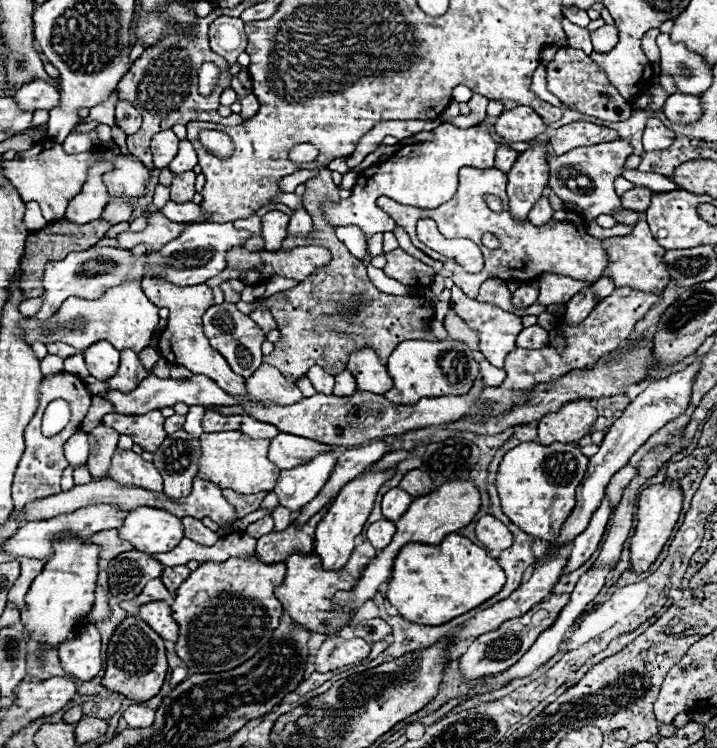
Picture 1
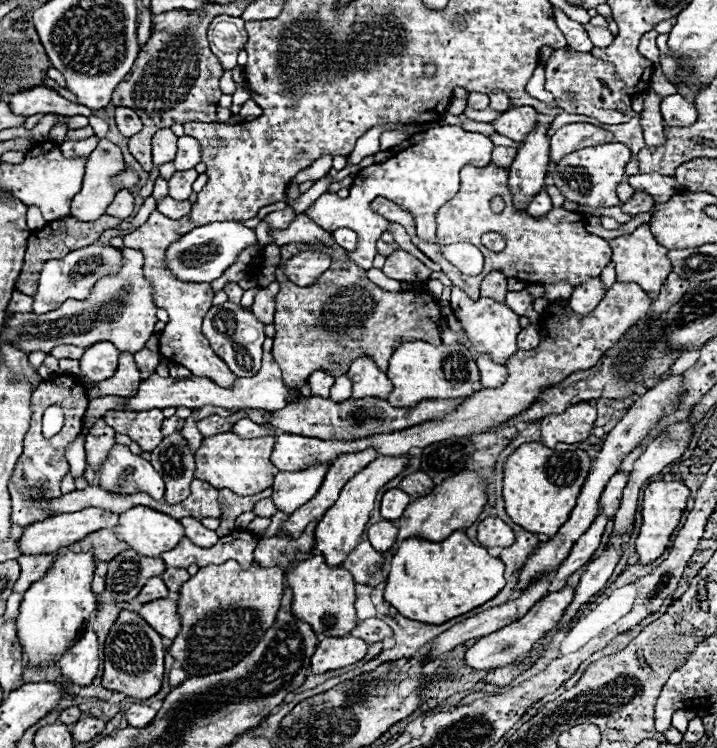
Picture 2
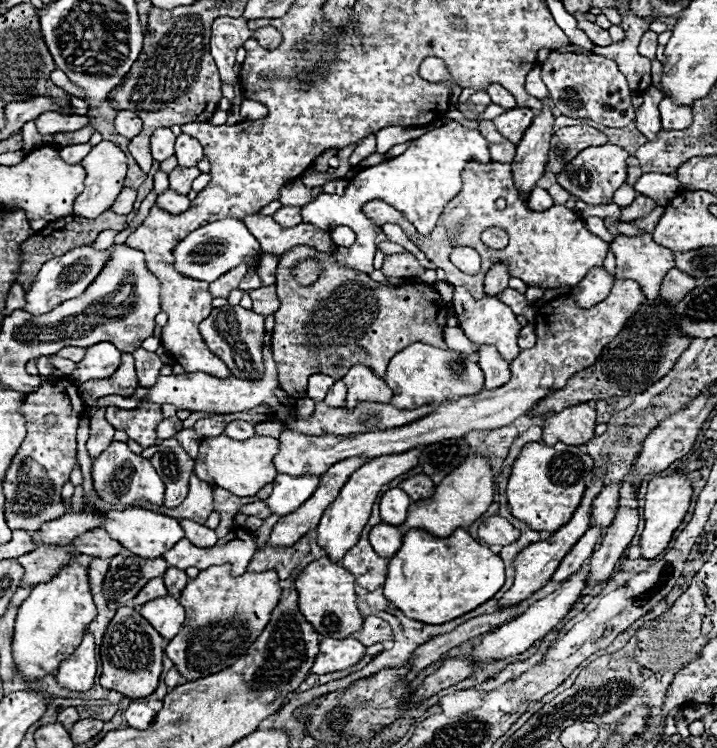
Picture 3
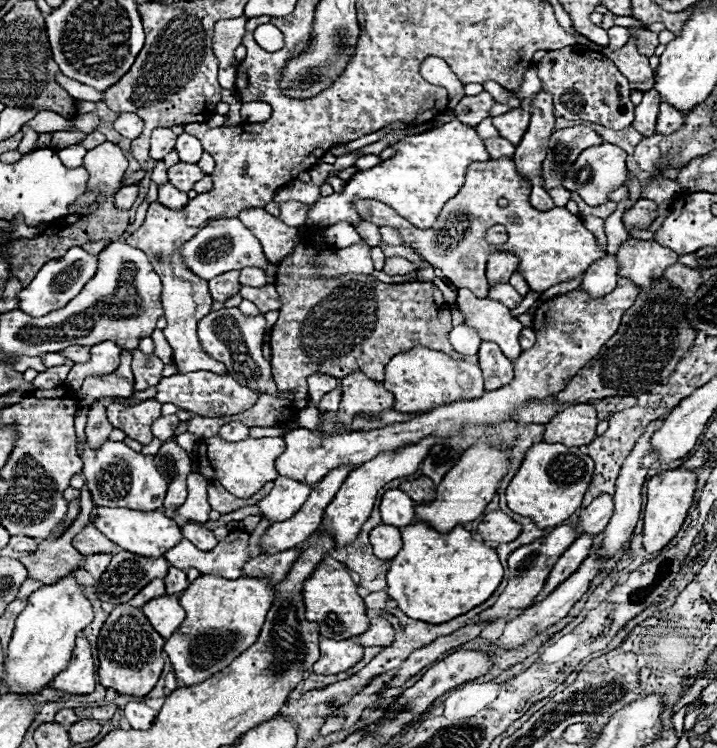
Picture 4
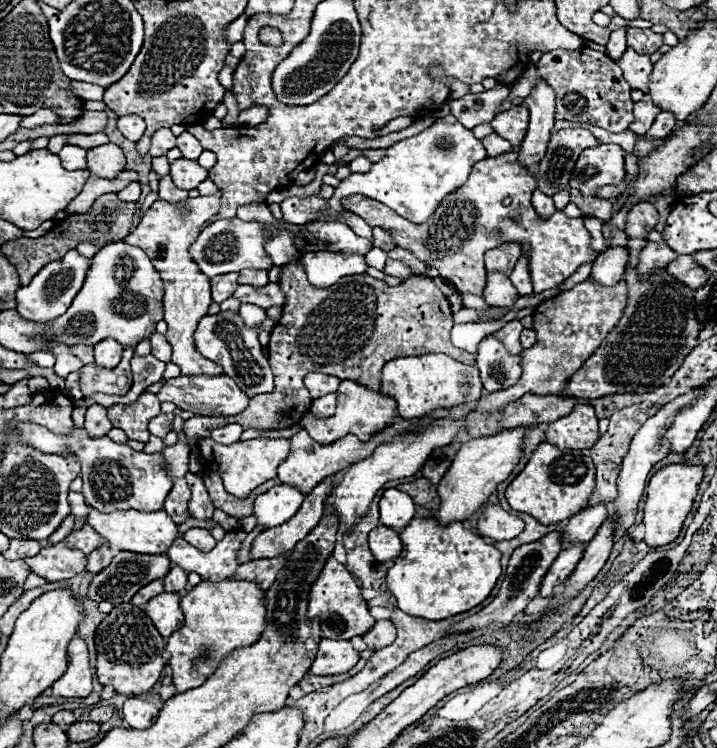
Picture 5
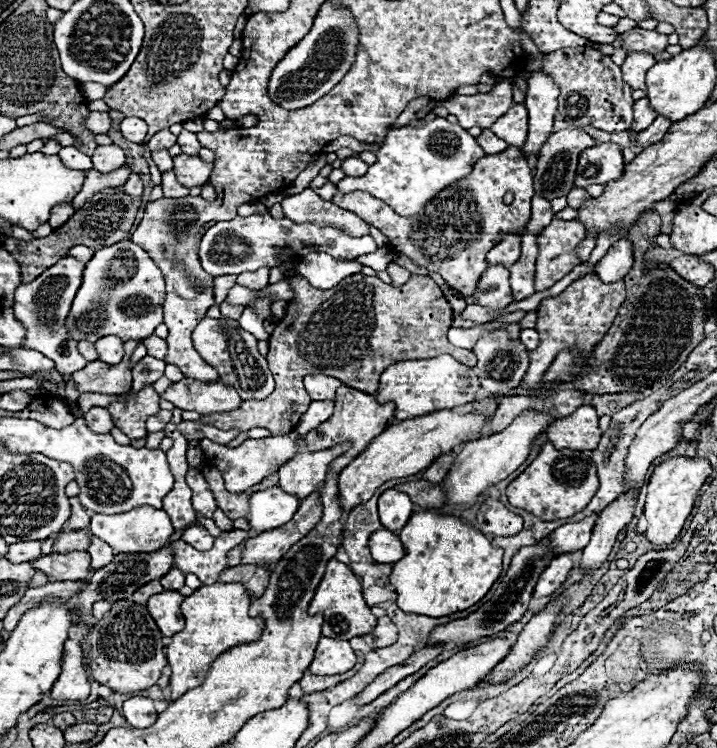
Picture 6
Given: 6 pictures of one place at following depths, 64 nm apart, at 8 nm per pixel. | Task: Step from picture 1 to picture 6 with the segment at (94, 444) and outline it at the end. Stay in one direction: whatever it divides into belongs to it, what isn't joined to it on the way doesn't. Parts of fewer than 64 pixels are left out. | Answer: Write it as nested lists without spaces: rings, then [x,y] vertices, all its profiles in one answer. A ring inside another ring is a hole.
[[[94,406],[88,414],[84,414],[84,418],[86,418],[86,424],[90,426],[90,430],[94,430],[96,434],[106,434],[114,428],[110,412],[102,406]]]

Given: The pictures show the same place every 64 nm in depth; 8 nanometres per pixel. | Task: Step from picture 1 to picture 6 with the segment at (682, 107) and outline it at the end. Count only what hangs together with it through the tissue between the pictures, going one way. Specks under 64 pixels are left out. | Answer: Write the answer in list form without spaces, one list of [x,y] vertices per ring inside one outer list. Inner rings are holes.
[[[658,116],[658,118],[652,122],[650,128],[638,132],[638,136],[636,136],[636,146],[640,146],[640,148],[648,148],[648,146],[660,142],[662,136],[666,134],[666,130],[668,130],[670,126],[672,126],[672,122],[670,122],[668,118]]]

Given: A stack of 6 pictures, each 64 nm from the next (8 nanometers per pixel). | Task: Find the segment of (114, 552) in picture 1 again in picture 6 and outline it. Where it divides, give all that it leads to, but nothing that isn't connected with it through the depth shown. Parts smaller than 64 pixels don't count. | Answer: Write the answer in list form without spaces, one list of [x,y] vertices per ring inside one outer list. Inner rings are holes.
[[[76,530],[76,532],[62,532],[58,536],[54,536],[54,552],[70,552],[70,550],[88,550],[90,546],[90,534],[84,530]]]

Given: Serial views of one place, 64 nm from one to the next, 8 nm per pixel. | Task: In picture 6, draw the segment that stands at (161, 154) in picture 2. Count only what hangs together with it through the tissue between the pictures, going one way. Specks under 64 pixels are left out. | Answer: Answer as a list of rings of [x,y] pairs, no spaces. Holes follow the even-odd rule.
[[[160,130],[156,132],[150,142],[148,142],[148,148],[154,152],[154,150],[164,150],[164,148],[170,148],[176,144],[176,136],[170,132],[170,130]]]

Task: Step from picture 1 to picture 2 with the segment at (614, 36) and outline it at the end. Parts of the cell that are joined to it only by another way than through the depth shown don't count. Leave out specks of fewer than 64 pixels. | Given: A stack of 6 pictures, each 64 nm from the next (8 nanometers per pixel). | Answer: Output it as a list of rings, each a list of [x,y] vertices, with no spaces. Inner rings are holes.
[[[586,24],[584,28],[586,28],[586,32],[588,32],[590,40],[594,42],[594,46],[598,46],[598,48],[606,48],[606,46],[610,46],[610,44],[612,44],[612,33],[609,30],[606,30],[606,28],[592,26],[592,24]]]

